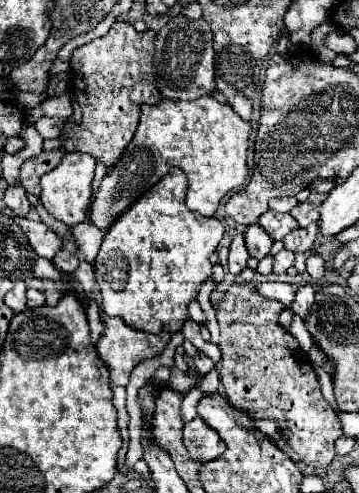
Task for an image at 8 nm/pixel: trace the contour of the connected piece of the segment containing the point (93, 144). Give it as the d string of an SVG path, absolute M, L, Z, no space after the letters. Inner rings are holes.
M114 22L110 32L74 50L70 68L74 72L72 92L82 108L82 124L68 118L60 142L66 152L86 152L110 170L118 156L134 138L138 128L138 114L142 104L156 104L162 100L154 86L154 30L136 32L130 22Z

